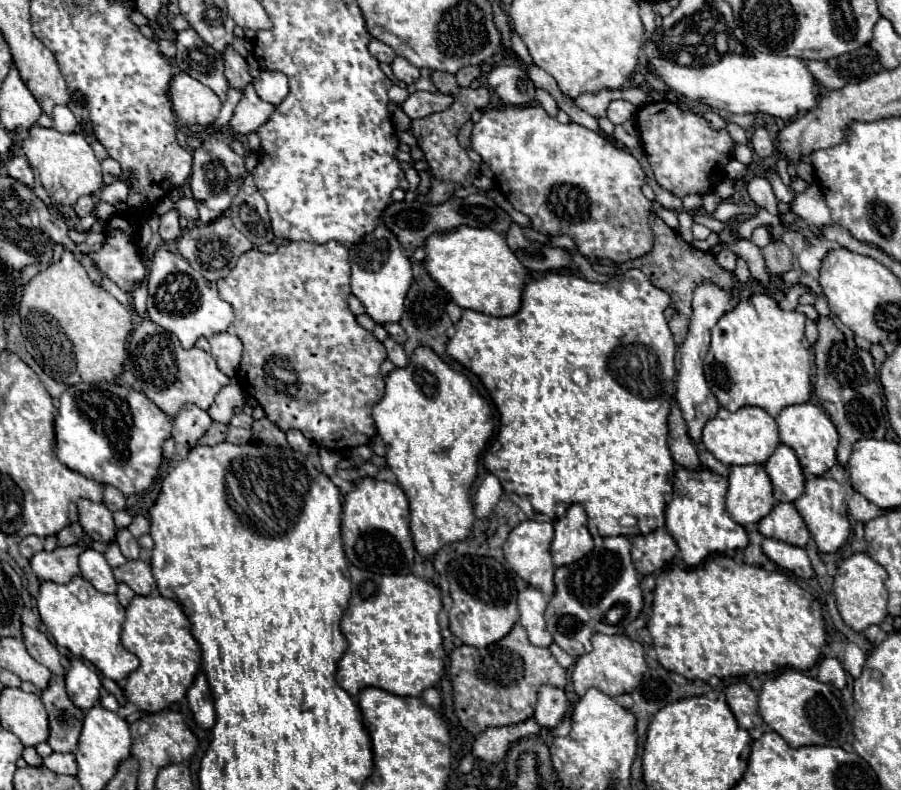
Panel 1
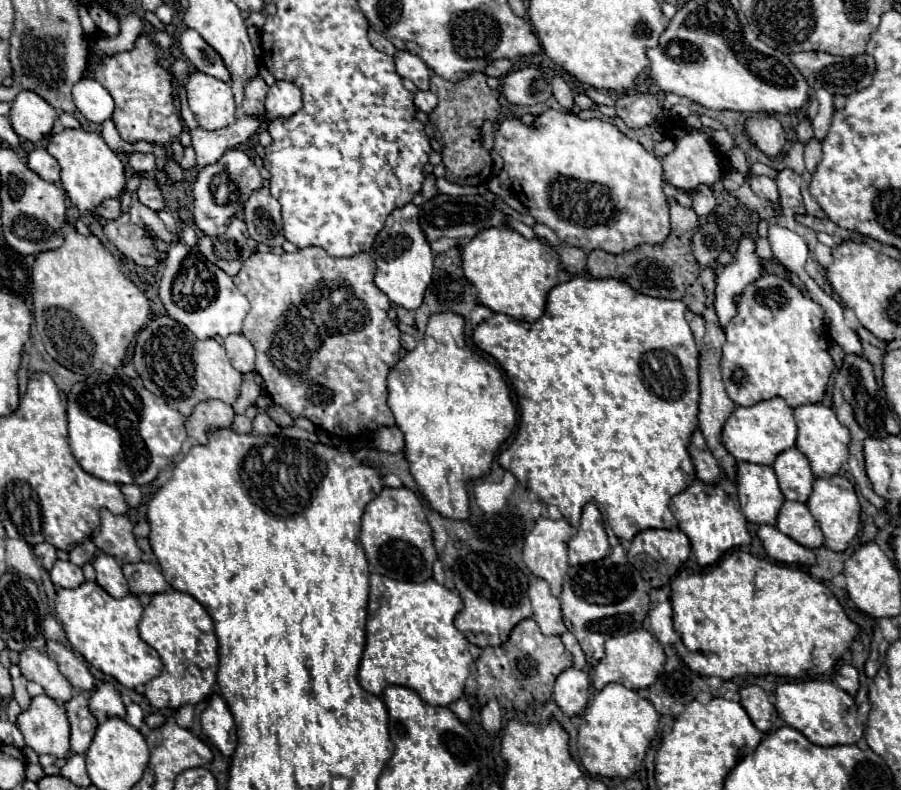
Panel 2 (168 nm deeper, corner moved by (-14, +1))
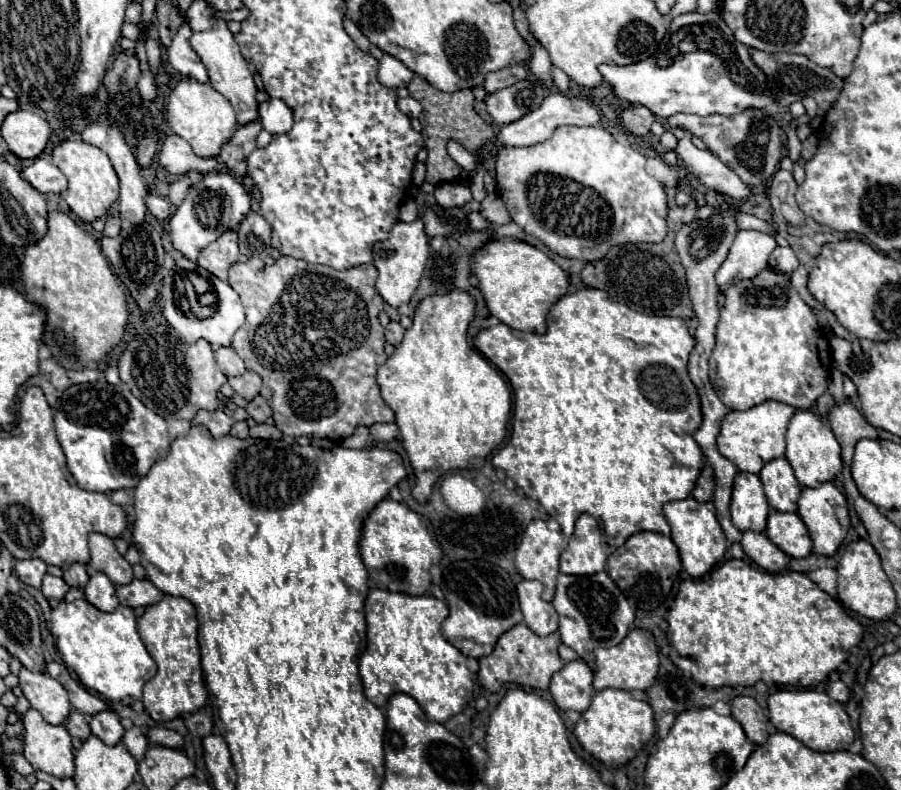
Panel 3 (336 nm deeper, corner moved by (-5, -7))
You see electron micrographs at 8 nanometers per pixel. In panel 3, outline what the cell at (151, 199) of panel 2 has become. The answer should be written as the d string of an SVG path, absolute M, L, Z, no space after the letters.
M147 193L145 205L151 211L151 215L157 217L157 219L167 219L171 215L171 203L157 193Z

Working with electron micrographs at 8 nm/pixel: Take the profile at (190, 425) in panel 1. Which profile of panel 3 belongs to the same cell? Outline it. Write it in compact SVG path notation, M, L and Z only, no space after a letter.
M217 409L217 411L199 411L191 423L193 425L201 423L211 431L213 437L223 437L223 435L227 435L231 431L235 421L233 421L233 417L229 417L221 409Z

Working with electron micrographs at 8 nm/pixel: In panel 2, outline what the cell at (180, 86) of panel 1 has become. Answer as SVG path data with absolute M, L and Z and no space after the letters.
M196 71L184 87L190 111L202 129L222 129L236 121L236 105L228 83Z

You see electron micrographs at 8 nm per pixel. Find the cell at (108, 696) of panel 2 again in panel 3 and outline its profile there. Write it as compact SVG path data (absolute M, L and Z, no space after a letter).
M101 711L93 715L89 725L93 735L99 737L105 745L117 745L123 739L123 727L119 723L119 717L113 711Z

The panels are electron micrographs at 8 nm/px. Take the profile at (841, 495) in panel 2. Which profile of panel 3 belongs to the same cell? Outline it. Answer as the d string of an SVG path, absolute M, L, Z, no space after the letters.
M823 483L817 489L803 489L801 497L797 501L797 513L803 519L809 537L813 541L813 553L823 555L823 557L831 557L835 555L835 551L839 549L841 541L847 535L849 529L849 509L847 509L847 499L845 495L833 485L833 483Z

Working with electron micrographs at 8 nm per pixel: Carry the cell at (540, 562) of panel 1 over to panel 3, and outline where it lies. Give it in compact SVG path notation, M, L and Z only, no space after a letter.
M533 519L515 553L515 567L521 577L543 583L543 599L551 601L555 595L559 575L559 555L565 549L561 531L551 531L543 519Z

